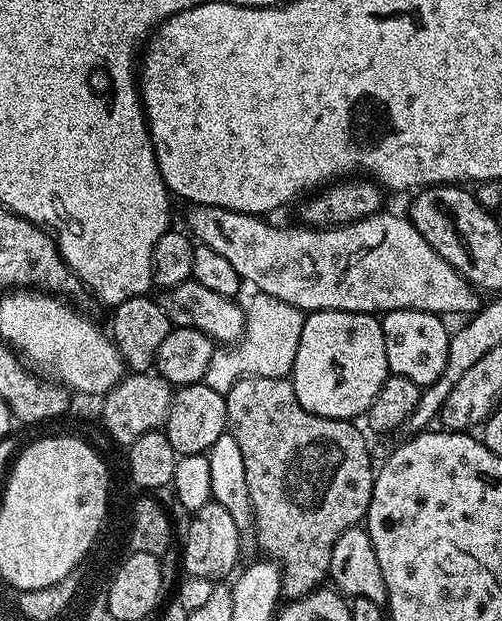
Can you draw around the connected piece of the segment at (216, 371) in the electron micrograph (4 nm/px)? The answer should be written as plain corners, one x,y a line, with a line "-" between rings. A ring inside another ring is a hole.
255,291
253,295
250,308
248,304
245,309
246,330
242,337
229,346
215,347
208,362
204,382
212,386
212,390
225,394
243,376
286,378
294,371
296,350
300,346
300,330
304,330
306,316
301,308
280,302
280,298
272,298
272,294

